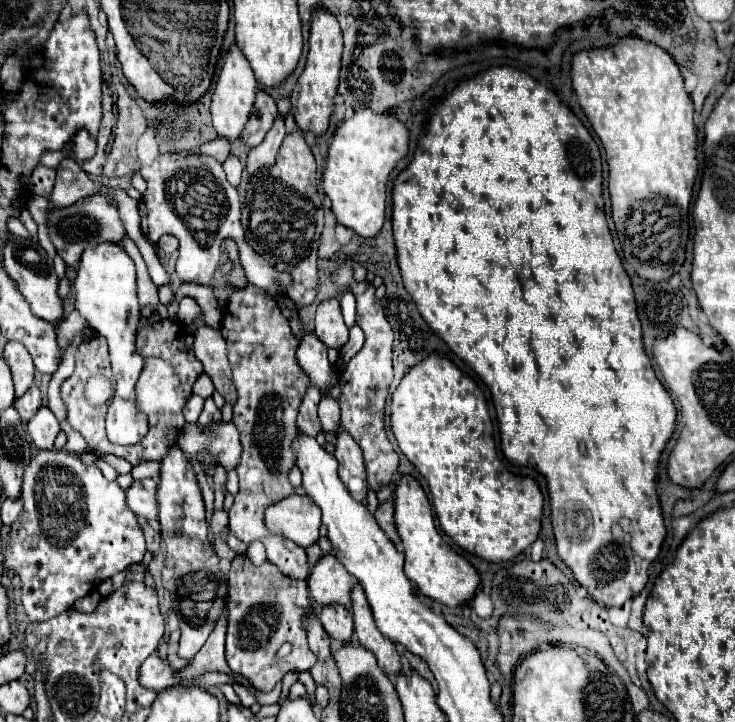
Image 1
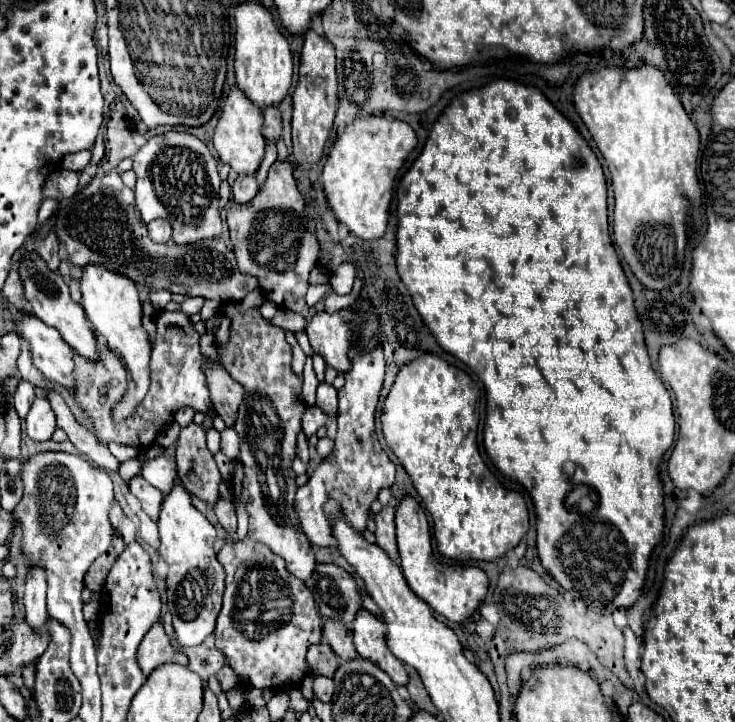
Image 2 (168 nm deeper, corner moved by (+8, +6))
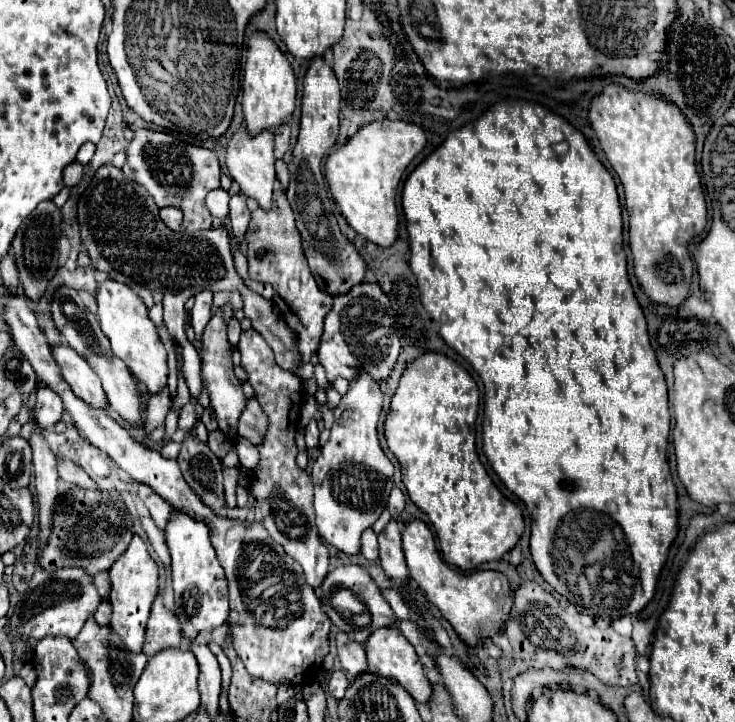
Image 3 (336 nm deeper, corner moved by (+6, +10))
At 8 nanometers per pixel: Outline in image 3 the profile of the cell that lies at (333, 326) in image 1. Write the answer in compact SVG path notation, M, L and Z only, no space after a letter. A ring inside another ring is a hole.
M363 282L353 286L349 294L335 296L333 308L325 318L325 330L317 352L319 362L325 366L327 380L333 382L337 376L353 380L359 366L367 370L377 382L387 378L395 366L401 348L395 328L395 312L379 284Z

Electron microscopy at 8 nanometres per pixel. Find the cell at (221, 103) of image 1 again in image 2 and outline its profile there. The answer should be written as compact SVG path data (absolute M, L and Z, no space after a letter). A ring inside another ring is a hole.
M233 86L223 102L221 118L213 134L213 144L221 162L229 164L231 170L239 176L255 174L265 158L265 138L261 134L261 126L263 126L263 114L247 98L243 98L243 92L237 86Z

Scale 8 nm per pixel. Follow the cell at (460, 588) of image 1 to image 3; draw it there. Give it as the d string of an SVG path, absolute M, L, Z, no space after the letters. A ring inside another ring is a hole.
M417 518L407 522L403 528L403 552L411 580L425 592L427 600L441 610L467 644L477 644L503 628L511 610L511 588L505 574L495 570L475 570L471 574L453 570L441 560L429 526Z

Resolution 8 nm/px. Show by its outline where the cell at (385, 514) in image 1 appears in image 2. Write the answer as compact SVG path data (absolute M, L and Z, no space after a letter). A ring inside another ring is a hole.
M385 506L377 516L375 516L375 536L377 536L377 546L383 548L395 564L399 564L399 552L397 552L397 542L395 542L395 508Z

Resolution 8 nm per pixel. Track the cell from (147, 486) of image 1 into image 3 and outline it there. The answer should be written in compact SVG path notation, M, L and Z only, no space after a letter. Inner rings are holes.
M145 484L139 486L139 498L147 506L147 510L149 510L151 518L155 520L155 524L163 530L165 524L167 524L167 518L171 514L171 504L165 502L165 498L161 498L153 488L149 488Z

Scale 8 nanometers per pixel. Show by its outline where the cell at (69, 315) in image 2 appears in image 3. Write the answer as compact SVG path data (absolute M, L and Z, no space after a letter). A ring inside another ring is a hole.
M55 290L53 292L53 298L49 300L51 302L51 318L55 322L55 326L59 328L61 336L65 338L65 342L69 346L73 346L85 360L87 364L93 368L93 372L101 378L101 384L103 384L103 390L107 394L107 400L109 404L131 424L131 426L143 426L145 424L145 418L141 414L141 408L139 408L139 398L137 398L137 390L135 390L135 378L133 374L129 372L129 368L125 366L125 362L121 362L111 346L109 346L109 338L101 332L99 328L99 322L93 314L87 314L87 310L65 310L63 308L63 302L65 300L73 300L73 304L77 304L79 308L83 308L83 302L77 298L77 292L75 290Z

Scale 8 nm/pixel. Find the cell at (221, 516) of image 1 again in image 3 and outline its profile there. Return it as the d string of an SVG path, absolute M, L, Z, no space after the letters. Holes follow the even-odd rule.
M223 468L223 487L227 508L235 508L237 482L239 482L239 468Z

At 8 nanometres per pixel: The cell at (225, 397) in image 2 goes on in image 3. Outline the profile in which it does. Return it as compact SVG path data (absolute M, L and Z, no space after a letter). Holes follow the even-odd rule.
M247 400L245 410L241 412L241 418L237 422L237 434L247 438L253 444L259 444L261 436L265 434L265 418L263 418L263 410L259 406L257 400Z

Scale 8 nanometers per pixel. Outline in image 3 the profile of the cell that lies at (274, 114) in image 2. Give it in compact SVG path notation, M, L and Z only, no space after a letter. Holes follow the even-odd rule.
M283 122L281 126L275 128L275 158L283 158L283 154L287 152L289 148L289 124Z

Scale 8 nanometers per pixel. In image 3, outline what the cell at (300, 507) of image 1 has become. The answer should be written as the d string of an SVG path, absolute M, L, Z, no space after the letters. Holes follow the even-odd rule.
M357 370L357 376L349 384L349 392L341 398L335 410L335 424L331 428L331 438L325 446L321 446L321 452L313 462L313 470L311 470L311 480L315 488L313 508L315 508L315 524L317 524L319 536L327 544L335 546L345 554L359 552L361 532L373 526L375 520L381 516L381 512L387 506L389 492L393 488L393 462L385 456L377 438L377 420L381 414L381 402L383 402L383 396L379 390L379 382L375 382L365 370Z

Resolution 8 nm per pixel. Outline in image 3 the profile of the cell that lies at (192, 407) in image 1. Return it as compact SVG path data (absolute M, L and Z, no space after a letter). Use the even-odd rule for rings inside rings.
M189 402L189 404L185 404L185 406L179 410L179 428L183 428L183 430L189 432L189 430L193 430L195 422L197 422L197 414L195 414L193 404Z

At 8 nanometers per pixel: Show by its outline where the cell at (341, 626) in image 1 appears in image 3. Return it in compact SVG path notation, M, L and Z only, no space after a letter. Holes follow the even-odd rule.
M339 632L335 642L337 642L337 652L339 652L339 662L341 662L343 670L349 674L349 678L355 678L357 674L367 670L365 650L359 642L351 640L349 634L345 634L345 632Z

